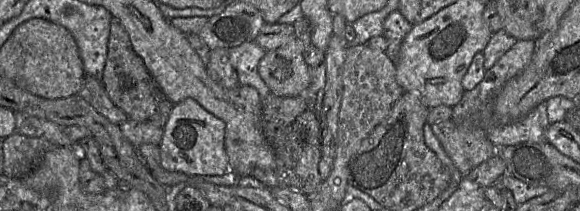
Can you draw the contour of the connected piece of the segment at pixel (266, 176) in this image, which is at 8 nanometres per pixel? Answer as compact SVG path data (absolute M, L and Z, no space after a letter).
M302 17L293 24L295 35L303 44L303 55L310 71L309 87L297 96L270 93L261 99L261 127L276 156L276 168L255 168L250 177L260 185L288 186L305 195L313 193L323 181L319 174L321 154L321 114L326 84L325 53L311 42L311 25Z

